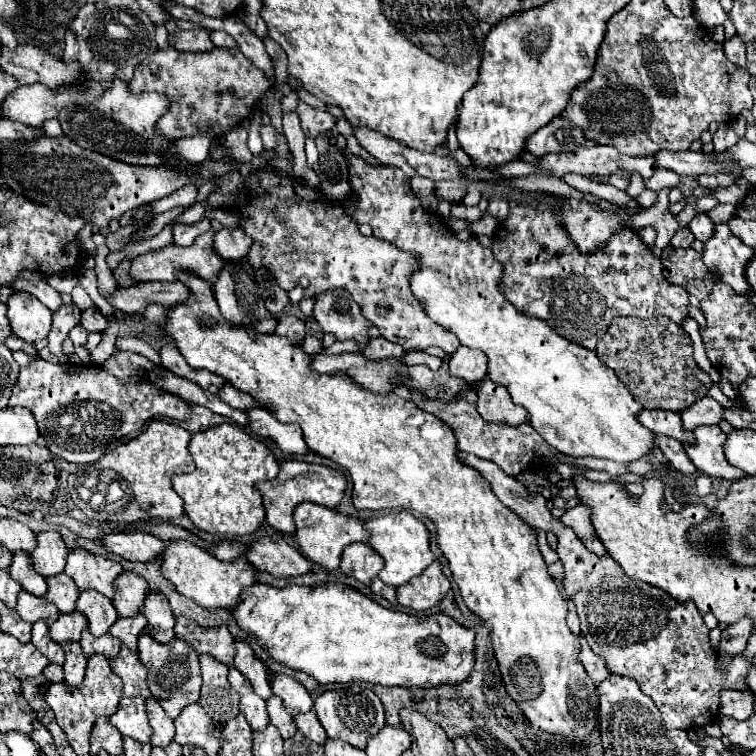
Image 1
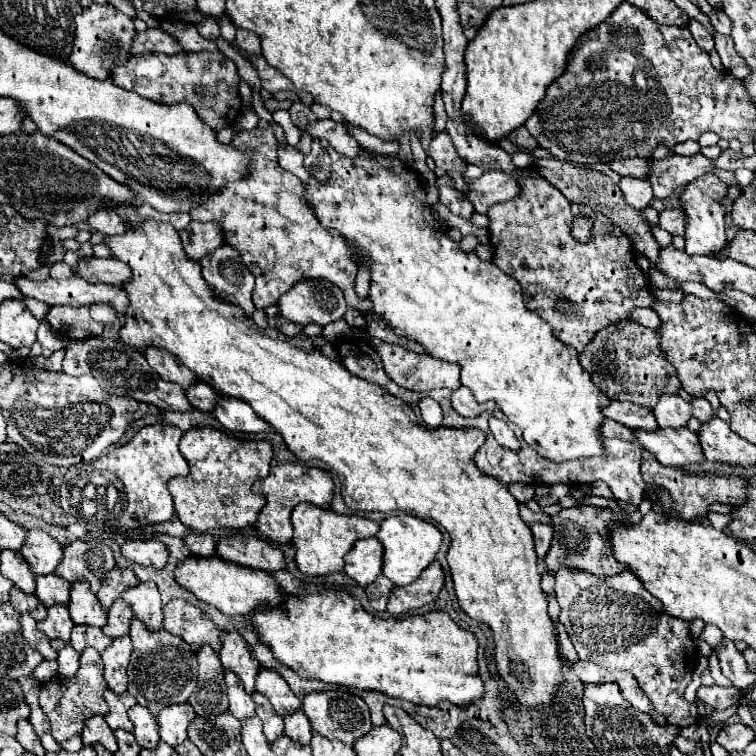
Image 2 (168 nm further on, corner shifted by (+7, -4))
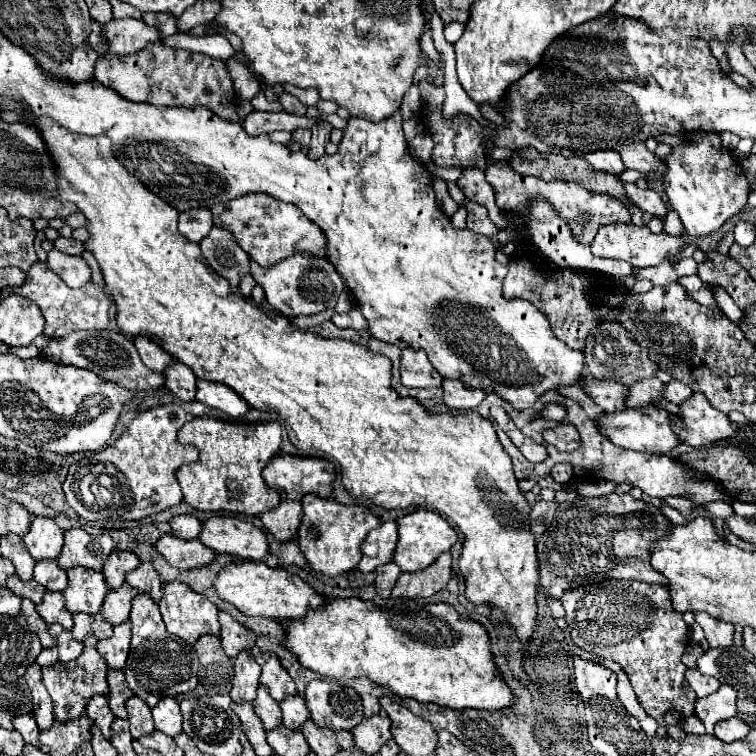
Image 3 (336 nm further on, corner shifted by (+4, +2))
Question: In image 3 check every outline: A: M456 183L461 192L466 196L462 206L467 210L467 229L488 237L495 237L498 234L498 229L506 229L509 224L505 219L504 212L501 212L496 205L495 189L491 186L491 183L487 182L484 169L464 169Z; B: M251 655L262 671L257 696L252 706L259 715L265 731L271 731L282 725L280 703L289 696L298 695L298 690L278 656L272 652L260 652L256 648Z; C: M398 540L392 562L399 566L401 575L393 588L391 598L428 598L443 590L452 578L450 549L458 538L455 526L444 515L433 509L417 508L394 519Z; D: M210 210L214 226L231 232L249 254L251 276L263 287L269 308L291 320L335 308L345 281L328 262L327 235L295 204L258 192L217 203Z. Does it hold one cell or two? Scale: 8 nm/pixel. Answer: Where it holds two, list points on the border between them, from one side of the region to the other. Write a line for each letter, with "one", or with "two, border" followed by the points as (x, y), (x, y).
A: two, border (466, 199), (480, 203), (486, 209), (488, 217), (498, 228)
B: two, border (260, 685), (263, 685), (279, 703)
C: two, border (449, 552), (443, 552), (432, 563), (421, 570), (402, 573)
D: two, border (327, 260), (298, 252), (281, 259), (268, 269), (252, 262)

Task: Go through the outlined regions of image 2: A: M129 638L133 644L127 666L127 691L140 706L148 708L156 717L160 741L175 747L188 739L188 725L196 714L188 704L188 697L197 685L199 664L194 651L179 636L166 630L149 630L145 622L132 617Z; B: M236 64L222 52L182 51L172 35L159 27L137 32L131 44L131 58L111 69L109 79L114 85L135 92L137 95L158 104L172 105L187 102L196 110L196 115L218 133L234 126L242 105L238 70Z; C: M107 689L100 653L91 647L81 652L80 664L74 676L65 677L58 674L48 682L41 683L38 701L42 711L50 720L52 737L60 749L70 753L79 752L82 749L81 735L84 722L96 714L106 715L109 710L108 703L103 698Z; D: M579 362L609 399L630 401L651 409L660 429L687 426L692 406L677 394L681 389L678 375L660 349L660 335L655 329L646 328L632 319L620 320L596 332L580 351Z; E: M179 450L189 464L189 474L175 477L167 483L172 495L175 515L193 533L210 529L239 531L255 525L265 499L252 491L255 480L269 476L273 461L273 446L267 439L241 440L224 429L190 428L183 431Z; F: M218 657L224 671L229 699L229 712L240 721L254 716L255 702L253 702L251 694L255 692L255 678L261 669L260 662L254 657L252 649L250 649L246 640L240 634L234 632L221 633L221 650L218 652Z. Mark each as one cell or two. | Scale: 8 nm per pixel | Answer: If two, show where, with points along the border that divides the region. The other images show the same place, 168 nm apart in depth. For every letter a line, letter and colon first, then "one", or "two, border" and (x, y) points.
A: two, border (187, 702), (168, 705), (156, 716)
B: two, border (182, 51), (175, 54), (146, 52), (131, 55)
C: one
D: two, border (676, 394), (664, 393), (651, 409)
E: one
F: two, border (224, 672), (226, 670), (231, 671), (250, 694)

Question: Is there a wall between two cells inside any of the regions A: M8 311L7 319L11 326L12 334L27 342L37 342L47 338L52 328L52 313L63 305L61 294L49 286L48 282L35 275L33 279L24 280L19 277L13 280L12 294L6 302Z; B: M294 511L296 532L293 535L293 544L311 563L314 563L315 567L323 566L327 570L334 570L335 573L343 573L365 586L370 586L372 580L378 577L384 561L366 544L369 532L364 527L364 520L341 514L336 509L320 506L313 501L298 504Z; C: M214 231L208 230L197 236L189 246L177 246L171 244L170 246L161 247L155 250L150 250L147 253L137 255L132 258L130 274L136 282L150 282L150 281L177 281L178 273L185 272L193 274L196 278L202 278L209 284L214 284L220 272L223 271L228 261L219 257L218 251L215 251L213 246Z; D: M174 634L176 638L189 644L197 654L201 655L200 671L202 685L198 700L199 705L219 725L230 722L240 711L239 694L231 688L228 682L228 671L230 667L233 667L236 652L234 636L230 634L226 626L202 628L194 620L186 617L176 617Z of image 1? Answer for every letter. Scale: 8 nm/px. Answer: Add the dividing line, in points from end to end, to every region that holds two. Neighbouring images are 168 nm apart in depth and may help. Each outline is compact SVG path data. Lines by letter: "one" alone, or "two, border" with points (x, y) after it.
A: two, border (12, 291), (24, 290), (32, 293), (52, 312)
B: two, border (365, 543), (350, 543), (342, 551), (338, 565), (339, 571)
C: one
D: two, border (201, 656), (203, 654), (210, 655), (229, 667)

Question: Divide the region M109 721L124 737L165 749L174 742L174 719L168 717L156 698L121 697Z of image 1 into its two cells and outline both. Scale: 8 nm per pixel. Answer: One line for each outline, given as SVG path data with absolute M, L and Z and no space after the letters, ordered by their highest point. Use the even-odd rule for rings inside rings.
M121 697L117 710L109 716L109 721L124 737L143 744L150 744L152 729L147 719L146 701L139 697Z
M154 697L148 698L146 701L146 712L152 729L151 745L165 749L171 742L174 742L176 731L174 719L168 717Z

